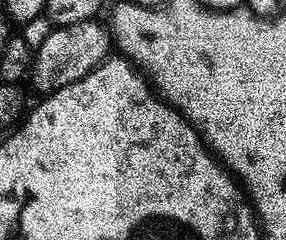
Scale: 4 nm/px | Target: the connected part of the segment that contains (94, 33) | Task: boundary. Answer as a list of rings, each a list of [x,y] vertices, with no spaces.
[[[90,20],[79,24],[67,24],[50,29],[50,34],[35,46],[32,55],[31,78],[38,95],[52,94],[67,84],[75,84],[75,80],[83,80],[87,72],[91,72],[111,54],[111,35],[100,21]]]

